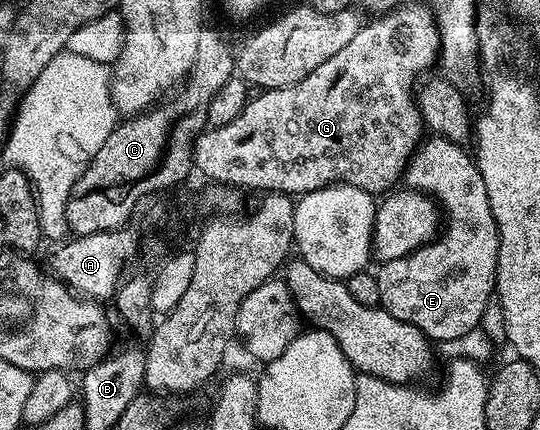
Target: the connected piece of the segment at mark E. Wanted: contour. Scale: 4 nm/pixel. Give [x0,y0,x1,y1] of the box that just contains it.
[375,134,499,342]

